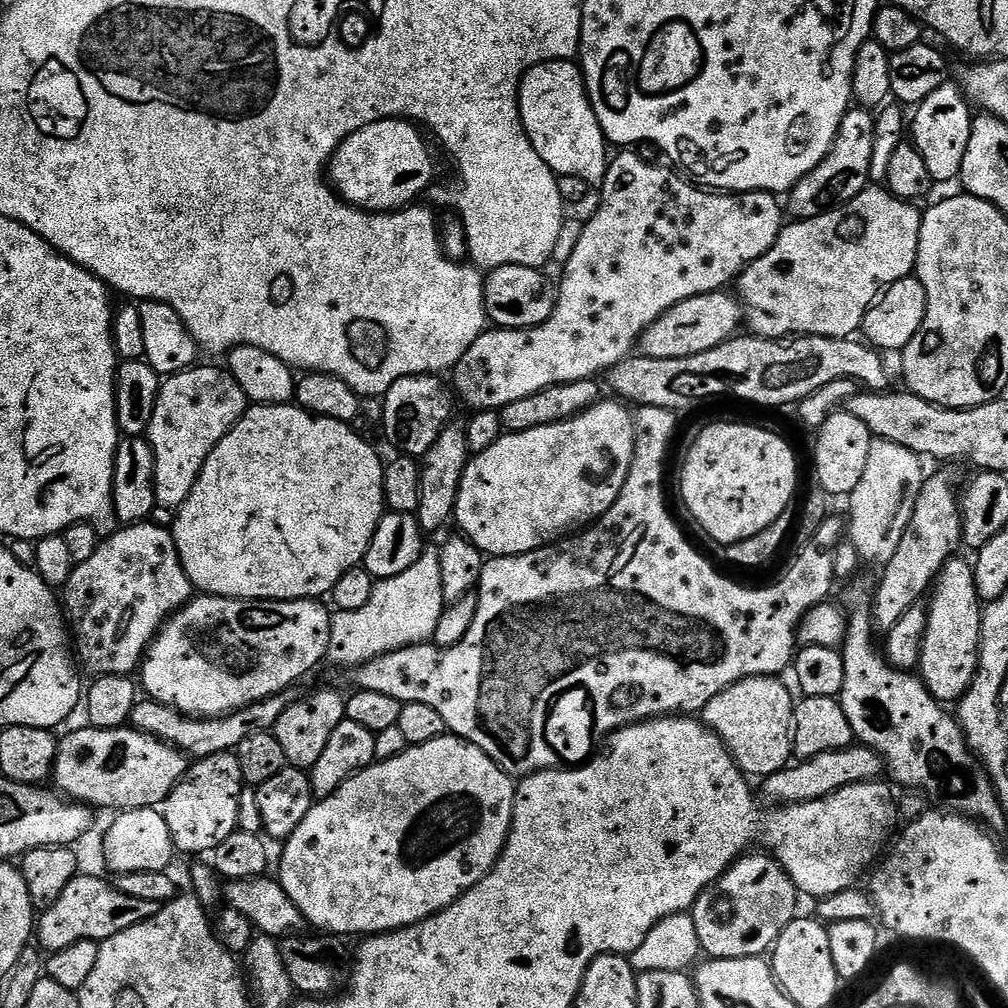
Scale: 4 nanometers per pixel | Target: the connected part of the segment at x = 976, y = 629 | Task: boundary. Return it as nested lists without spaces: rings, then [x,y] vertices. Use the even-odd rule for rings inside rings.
[[[953,558],[949,560],[934,581],[934,591],[930,596],[932,605],[929,603],[926,608],[928,614],[928,625],[924,631],[924,641],[920,647],[920,666],[918,669],[918,675],[920,679],[924,681],[924,685],[927,686],[928,693],[945,706],[951,705],[951,700],[953,700],[953,702],[959,702],[964,699],[966,693],[972,688],[972,683],[976,681],[976,671],[980,665],[980,622],[982,619],[982,601],[978,594],[978,590],[976,589],[976,583],[974,582],[974,574],[972,573],[973,565],[969,563],[969,561],[967,564],[966,561],[960,559],[961,558]]]

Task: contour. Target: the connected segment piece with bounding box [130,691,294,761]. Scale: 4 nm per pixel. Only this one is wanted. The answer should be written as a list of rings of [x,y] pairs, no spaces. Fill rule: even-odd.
[[[291,691],[280,692],[262,702],[232,712],[229,716],[197,718],[182,714],[157,700],[140,698],[137,699],[132,711],[130,724],[138,732],[145,732],[147,736],[165,740],[167,744],[177,748],[179,752],[184,753],[185,757],[191,758],[193,761],[205,760],[214,754],[232,752],[240,745],[242,738],[250,738],[250,734],[272,732],[276,727],[278,718],[282,718],[282,714],[292,704],[293,699],[294,696]]]

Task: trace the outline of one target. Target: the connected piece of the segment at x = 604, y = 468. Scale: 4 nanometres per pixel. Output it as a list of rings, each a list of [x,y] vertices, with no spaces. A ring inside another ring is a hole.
[[[597,402],[593,408],[588,408],[585,412],[581,412],[579,416],[573,416],[572,419],[564,420],[560,424],[547,424],[546,426],[538,426],[534,430],[510,432],[501,435],[500,440],[494,442],[494,446],[490,446],[490,450],[475,453],[469,459],[468,465],[464,467],[454,513],[454,524],[461,528],[457,529],[462,533],[464,539],[470,541],[474,547],[483,552],[485,557],[488,558],[521,556],[527,552],[544,548],[547,544],[554,544],[558,540],[565,539],[569,534],[595,524],[601,516],[604,516],[606,510],[610,510],[610,506],[614,506],[614,502],[626,482],[630,462],[634,458],[634,446],[636,445],[636,422],[633,413],[631,411],[628,413],[627,410],[629,411],[629,409],[623,403],[604,403]]]

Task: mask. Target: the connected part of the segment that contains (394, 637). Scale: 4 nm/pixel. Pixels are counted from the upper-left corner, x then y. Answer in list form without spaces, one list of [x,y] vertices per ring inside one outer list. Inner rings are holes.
[[[426,550],[418,562],[414,562],[410,570],[398,574],[398,578],[379,581],[366,606],[333,615],[327,659],[355,670],[387,652],[431,641],[445,607],[440,553]]]

